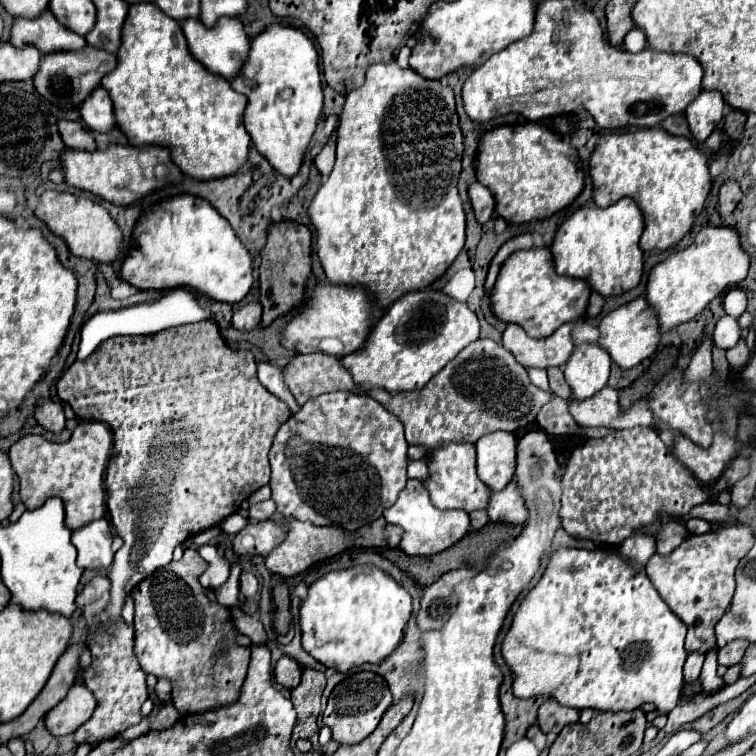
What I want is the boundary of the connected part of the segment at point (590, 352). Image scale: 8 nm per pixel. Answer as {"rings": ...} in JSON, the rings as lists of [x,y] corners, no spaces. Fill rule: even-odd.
{"rings":[[[598,344],[574,348],[564,366],[564,378],[572,388],[572,400],[592,398],[606,386],[610,376],[610,356]]]}

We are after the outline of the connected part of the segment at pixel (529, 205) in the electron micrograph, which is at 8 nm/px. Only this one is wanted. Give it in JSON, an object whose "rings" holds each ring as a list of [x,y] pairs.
{"rings":[[[542,124],[500,126],[484,134],[478,146],[476,178],[494,194],[498,216],[514,224],[550,218],[552,214],[570,206],[584,188],[584,170],[580,168],[580,156],[578,156],[576,146],[554,128],[548,128]]]}

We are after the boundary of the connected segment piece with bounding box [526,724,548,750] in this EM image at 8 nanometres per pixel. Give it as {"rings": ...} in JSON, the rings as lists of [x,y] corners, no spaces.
{"rings":[[[536,724],[528,728],[528,734],[526,734],[526,736],[538,746],[538,750],[544,750],[544,748],[548,746],[548,744],[546,744],[546,734],[544,734]]]}

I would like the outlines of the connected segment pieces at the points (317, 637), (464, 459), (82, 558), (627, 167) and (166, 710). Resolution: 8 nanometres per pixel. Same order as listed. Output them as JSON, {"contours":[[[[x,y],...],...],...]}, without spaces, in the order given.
{"contours":[[[[374,564],[332,570],[308,586],[308,598],[300,606],[302,646],[320,664],[336,672],[366,662],[378,664],[402,640],[402,630],[412,614],[412,598],[390,574]]],[[[468,442],[446,444],[442,448],[436,448],[432,454],[434,456],[428,462],[430,478],[424,482],[424,486],[430,492],[430,498],[432,498],[434,506],[440,508],[440,510],[450,510],[450,508],[458,508],[458,510],[466,510],[466,512],[484,510],[488,506],[488,500],[490,500],[492,492],[476,476],[474,444],[468,444]]],[[[106,518],[90,522],[82,530],[74,530],[72,544],[78,550],[78,566],[80,568],[90,568],[90,570],[108,570],[110,568],[114,552],[112,552],[112,528],[110,528],[110,522]]],[[[664,128],[604,134],[590,156],[590,174],[598,206],[606,208],[624,196],[638,202],[646,216],[646,228],[640,238],[642,250],[668,250],[678,244],[690,232],[712,188],[710,156],[696,148],[692,140],[674,136]]],[[[164,704],[160,708],[160,712],[154,716],[152,720],[152,730],[164,730],[164,728],[170,728],[174,722],[178,722],[180,718],[180,712],[172,706],[172,704]]]]}

